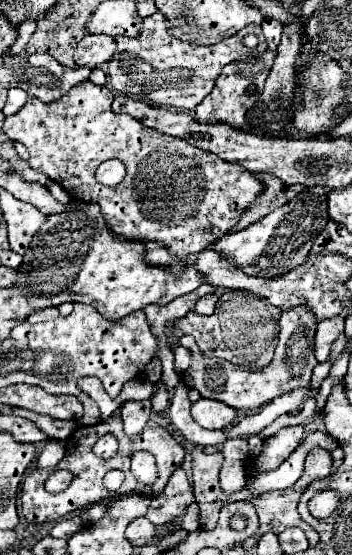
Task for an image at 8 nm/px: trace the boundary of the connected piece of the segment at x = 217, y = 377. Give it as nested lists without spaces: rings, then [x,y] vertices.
[[[302,303],[302,305],[282,311],[280,341],[274,353],[274,363],[266,365],[264,369],[256,369],[256,371],[240,367],[240,365],[232,365],[224,359],[208,357],[198,349],[196,343],[180,343],[192,351],[192,365],[184,371],[182,381],[190,389],[198,389],[202,397],[222,401],[236,409],[256,409],[272,401],[274,397],[288,393],[300,385],[306,385],[310,381],[312,369],[318,363],[314,357],[314,333],[316,333],[316,315],[312,307]]]

